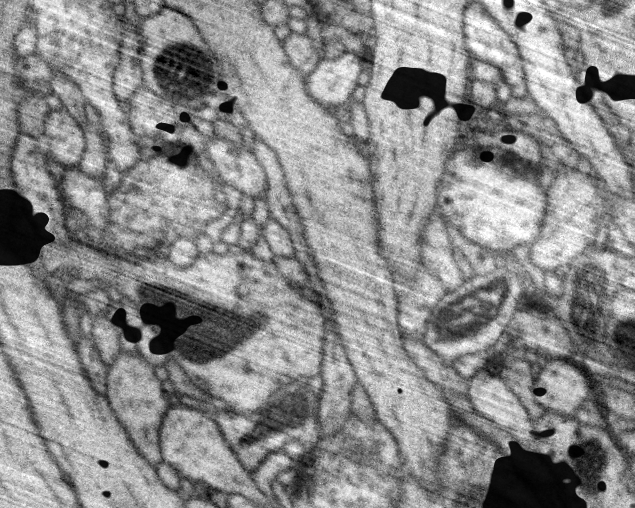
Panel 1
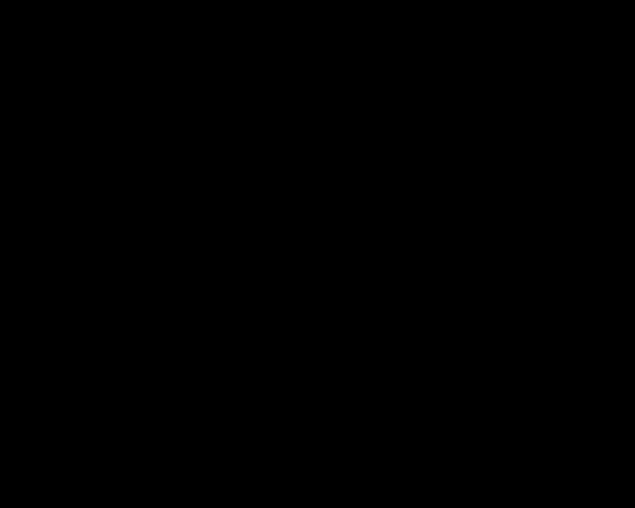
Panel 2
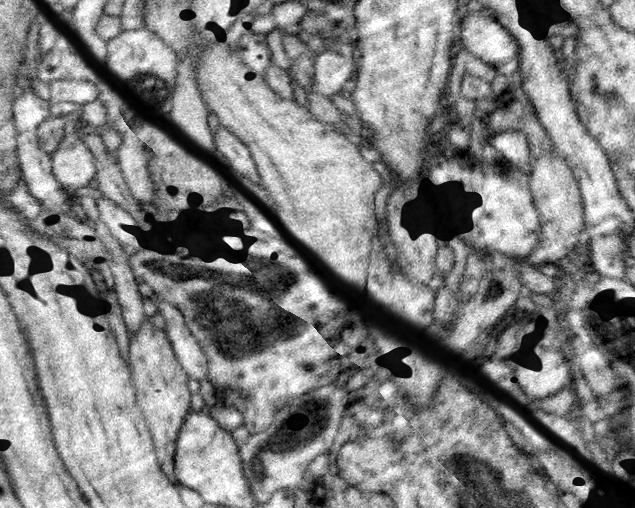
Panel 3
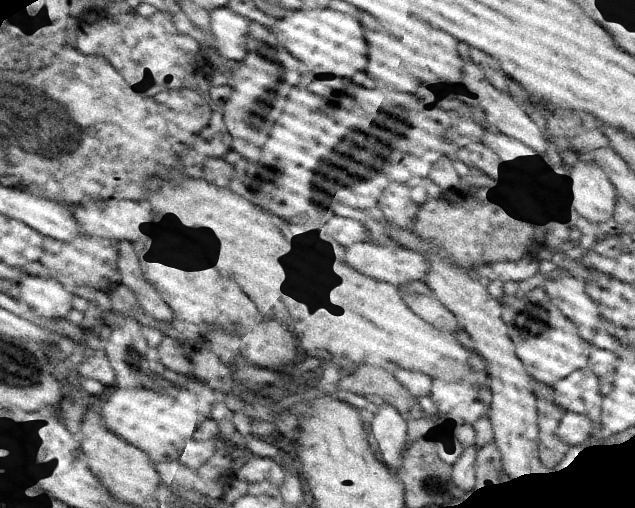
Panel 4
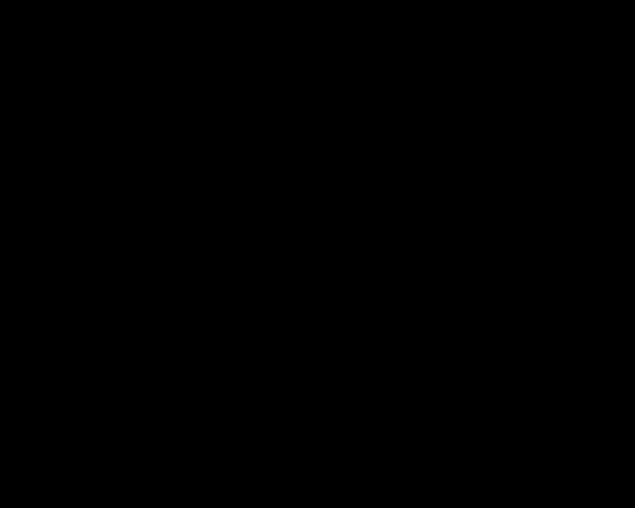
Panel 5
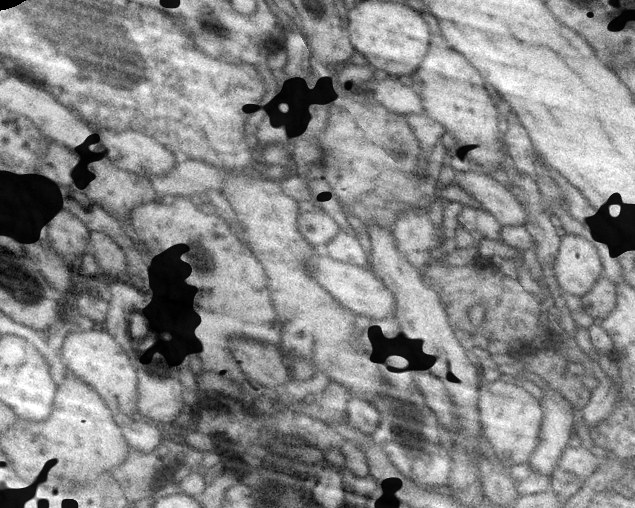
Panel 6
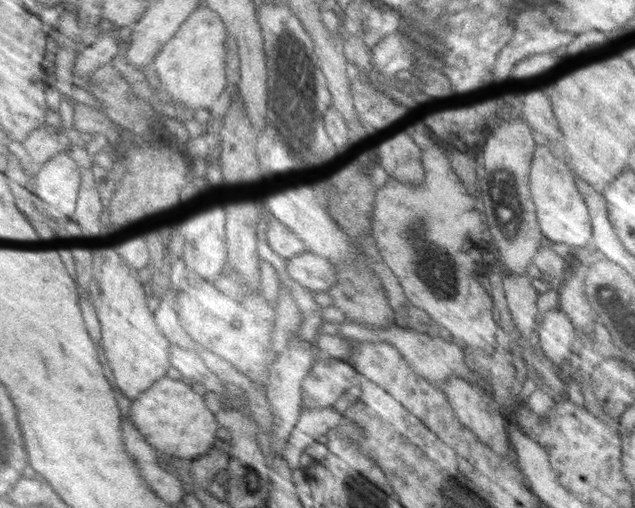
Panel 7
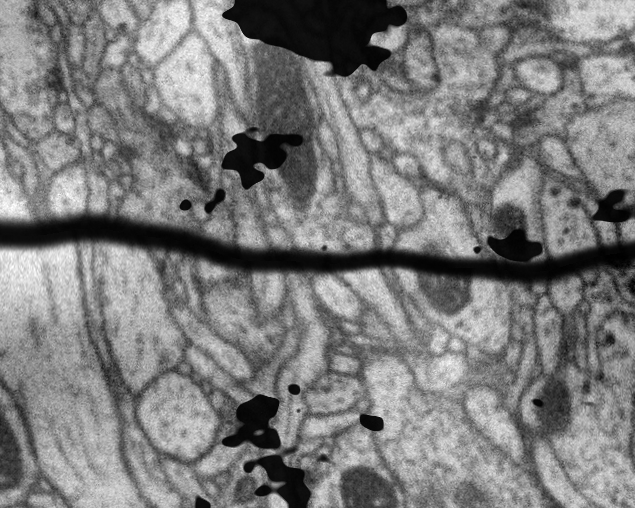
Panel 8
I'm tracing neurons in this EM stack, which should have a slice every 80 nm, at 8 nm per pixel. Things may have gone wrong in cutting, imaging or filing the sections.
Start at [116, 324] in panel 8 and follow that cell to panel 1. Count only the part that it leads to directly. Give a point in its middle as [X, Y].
[135, 396]

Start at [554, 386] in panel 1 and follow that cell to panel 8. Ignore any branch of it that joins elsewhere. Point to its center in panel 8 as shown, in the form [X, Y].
[566, 287]

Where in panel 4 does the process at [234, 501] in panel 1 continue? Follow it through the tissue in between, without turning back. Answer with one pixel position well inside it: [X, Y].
[229, 28]

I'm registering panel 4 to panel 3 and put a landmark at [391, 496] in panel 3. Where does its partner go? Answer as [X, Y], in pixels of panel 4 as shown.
[141, 99]

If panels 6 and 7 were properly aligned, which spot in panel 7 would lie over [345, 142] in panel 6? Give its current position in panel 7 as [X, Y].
[259, 353]

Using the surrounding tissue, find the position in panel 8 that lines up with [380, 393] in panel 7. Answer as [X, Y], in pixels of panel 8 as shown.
[387, 406]

